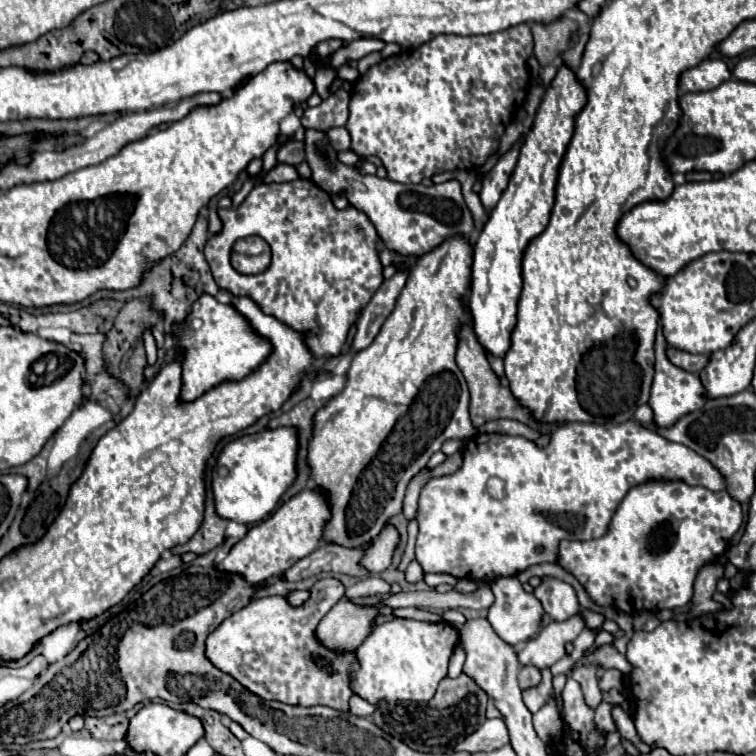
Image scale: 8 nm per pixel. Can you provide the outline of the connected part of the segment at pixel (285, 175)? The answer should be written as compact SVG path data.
M278 164L264 176L262 183L282 183L294 181L297 178L299 178L299 175L294 166Z

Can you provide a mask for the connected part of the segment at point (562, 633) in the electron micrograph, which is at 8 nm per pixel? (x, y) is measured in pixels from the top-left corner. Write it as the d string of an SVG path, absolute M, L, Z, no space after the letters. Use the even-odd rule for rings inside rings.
M576 613L566 621L550 621L540 629L538 637L532 637L525 648L518 652L520 665L538 669L554 665L564 657L566 641L574 641L584 627L586 621L582 613Z

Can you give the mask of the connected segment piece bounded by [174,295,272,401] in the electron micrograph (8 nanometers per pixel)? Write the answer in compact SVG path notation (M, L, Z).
M202 295L194 305L188 319L200 317L204 323L198 331L188 331L184 325L174 327L174 337L178 339L178 347L182 347L184 363L182 363L182 399L194 401L204 391L212 389L214 385L226 381L226 379L242 379L250 371L254 371L272 351L270 343L262 337L258 337L252 327L246 323L246 319L232 307L222 305L210 295Z

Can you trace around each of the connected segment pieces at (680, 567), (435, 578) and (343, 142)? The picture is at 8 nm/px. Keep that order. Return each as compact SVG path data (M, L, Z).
M652 479L652 483L640 483L640 487L628 491L604 537L592 541L560 541L560 565L582 583L590 599L598 605L608 605L630 615L640 609L676 609L688 605L698 569L724 553L740 525L742 507L726 491L714 493L706 487L688 487L688 483L680 481L656 483Z
M424 573L424 581L426 581L430 587L436 587L436 585L440 585L440 583L450 583L450 585L458 583L458 579L452 577L452 575L436 575L436 573Z
M346 127L328 129L328 137L330 137L330 141L332 141L336 151L346 151L350 147L350 135L348 135Z

